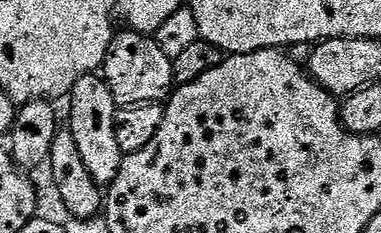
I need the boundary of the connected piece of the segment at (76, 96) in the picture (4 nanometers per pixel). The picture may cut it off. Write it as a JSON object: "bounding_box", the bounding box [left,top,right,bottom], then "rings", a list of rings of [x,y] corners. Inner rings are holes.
{"bounding_box":[67,74,123,186],"rings":[[[90,74],[79,78],[67,97],[69,103],[69,124],[67,131],[75,138],[75,146],[79,146],[79,154],[91,170],[91,178],[102,186],[108,186],[115,178],[123,159],[119,150],[119,141],[115,139],[115,114],[118,110],[117,99],[105,85],[100,75]]]}

